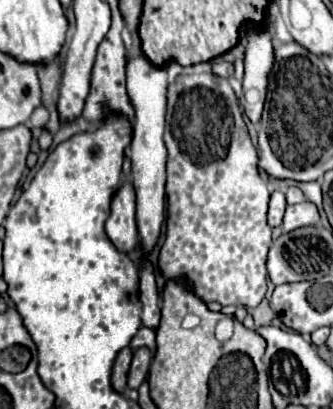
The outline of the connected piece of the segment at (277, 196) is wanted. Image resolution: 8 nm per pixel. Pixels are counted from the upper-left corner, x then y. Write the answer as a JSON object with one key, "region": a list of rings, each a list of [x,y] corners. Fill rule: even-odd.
{"region":[[[273,190],[271,192],[271,200],[269,200],[269,226],[281,226],[285,214],[285,194],[281,190]]]}

